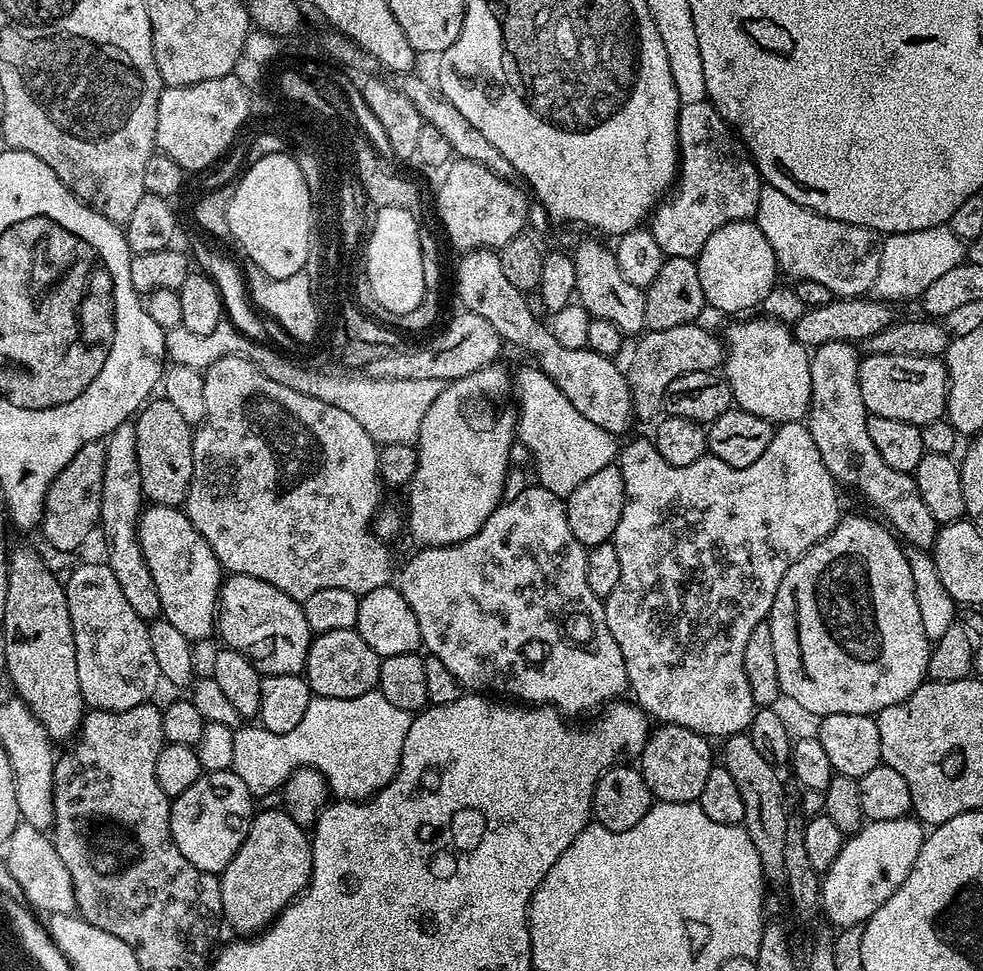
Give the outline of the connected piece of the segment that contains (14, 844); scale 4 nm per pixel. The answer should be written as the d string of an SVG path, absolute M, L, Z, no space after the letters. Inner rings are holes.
M21 822L8 839L4 851L9 872L19 884L23 899L35 911L40 910L43 914L70 914L77 909L73 879L47 833Z

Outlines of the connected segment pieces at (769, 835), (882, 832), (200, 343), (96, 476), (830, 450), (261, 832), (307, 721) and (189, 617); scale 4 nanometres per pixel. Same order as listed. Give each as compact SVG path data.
M739 732L723 741L724 760L722 767L734 778L738 786L738 794L742 794L744 803L744 823L742 827L750 834L750 842L754 842L754 850L758 850L760 865L764 871L765 881L769 885L784 884L784 867L782 866L782 850L786 847L786 822L790 809L784 805L784 784L780 781L777 765L766 762L762 754L754 747L754 742L747 732Z
M911 815L893 820L869 820L859 830L851 833L845 839L838 858L834 858L827 872L823 873L823 915L825 917L828 915L833 920L831 923L840 928L854 928L863 925L864 921L870 919L874 914L874 910L878 910L878 906L882 906L882 902L886 902L886 898L890 898L890 894L894 894L894 890L902 886L902 882L906 880L906 874L910 874L918 858L918 850L922 850L925 835L925 825Z
M226 318L220 320L210 335L191 334L184 325L167 329L164 336L164 349L165 355L173 363L193 366L200 371L212 365L219 356L245 356L259 366L274 382L280 380L288 386L298 388L298 392L302 394L310 392L310 397L318 394L319 401L330 402L332 406L346 411L350 414L350 418L355 418L371 434L373 440L382 446L385 444L415 445L422 426L422 418L426 418L426 410L430 410L430 404L434 402L434 398L438 398L442 387L440 382L429 379L378 378L375 380L367 374L358 374L353 380L348 380L348 378L328 378L312 372L302 372L290 366L290 360L283 351L245 337Z
M101 441L86 442L64 469L54 478L44 499L42 539L58 550L75 553L88 540L88 535L97 531L100 522L100 495L102 474L106 474L106 450Z
M835 340L811 353L812 401L806 417L810 438L814 438L814 446L818 446L818 454L822 454L822 462L837 485L844 487L845 484L858 495L865 496L881 512L879 515L887 521L891 531L905 541L908 539L912 548L931 549L936 541L938 525L926 502L922 502L922 494L918 494L915 475L886 466L874 442L870 442L870 413L862 402L862 390L858 386L862 356L858 348L856 353L856 348L855 343Z
M285 810L257 811L246 842L219 873L224 920L236 934L256 934L268 927L301 892L312 877L309 833Z
M378 690L367 692L358 698L322 698L321 696L313 696L310 706L306 706L306 715L302 718L302 722L298 722L298 726L294 726L294 730L289 730L286 734L279 736L259 726L253 726L253 728L241 726L235 729L232 733L232 737L234 738L234 758L232 759L230 771L234 774L238 774L238 778L242 778L242 782L246 782L246 790L250 790L253 797L260 798L260 796L270 795L275 788L276 791L283 789L286 779L288 779L297 768L315 768L317 772L323 776L327 784L327 791L331 793L336 800L363 802L367 800L368 797L374 795L378 790L382 790L386 787L394 778L394 774L398 770L400 759L402 758L402 746L406 742L406 734L412 725L412 717L413 713L407 712L406 710L398 710L398 706L390 706L390 702L386 702L386 698Z
M152 504L140 513L138 538L142 546L142 554L146 558L146 566L150 566L150 574L154 574L154 586L158 586L163 619L168 620L170 626L175 626L189 642L197 642L196 640L210 635L211 632L213 635L218 624L222 565L214 550L206 542L206 538L202 538L202 534L196 529L196 521L180 508Z

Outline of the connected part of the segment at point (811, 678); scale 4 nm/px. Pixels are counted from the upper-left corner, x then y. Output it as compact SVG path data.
M841 515L834 528L817 544L810 546L810 550L806 550L802 558L794 561L790 570L786 570L778 586L778 594L774 594L774 606L768 613L766 623L770 626L770 638L774 638L774 662L778 662L780 691L813 718L830 714L875 716L876 713L886 710L886 706L894 706L910 698L910 694L914 694L914 690L918 690L925 683L928 675L932 644L926 638L926 630L922 630L922 618L918 615L918 598L914 598L914 574L910 574L908 552L900 549L901 541L879 519L876 520L871 520L868 516Z

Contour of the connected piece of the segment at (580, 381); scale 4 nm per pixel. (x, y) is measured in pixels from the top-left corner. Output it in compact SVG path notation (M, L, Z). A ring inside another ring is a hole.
M474 248L463 253L456 264L456 292L467 311L486 318L494 326L507 345L517 344L526 355L532 356L531 363L541 368L552 379L554 386L566 394L570 406L590 418L594 426L613 434L621 434L634 421L632 395L627 375L616 365L611 356L603 356L586 348L567 348L554 338L547 323L532 313L529 297L512 285L502 270L499 255L490 248Z

